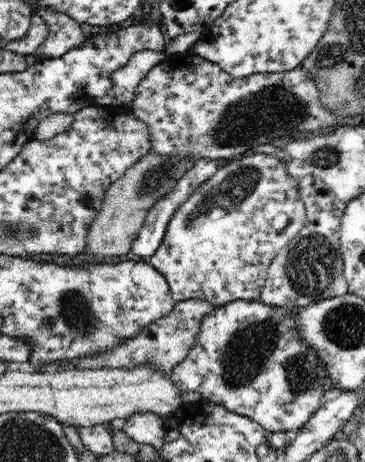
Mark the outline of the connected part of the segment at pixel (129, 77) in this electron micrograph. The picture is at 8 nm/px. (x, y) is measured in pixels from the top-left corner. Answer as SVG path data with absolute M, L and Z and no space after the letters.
M162 50L137 51L130 56L128 63L109 75L111 94L118 99L120 105L133 100L135 87L146 77L146 74L165 60Z

